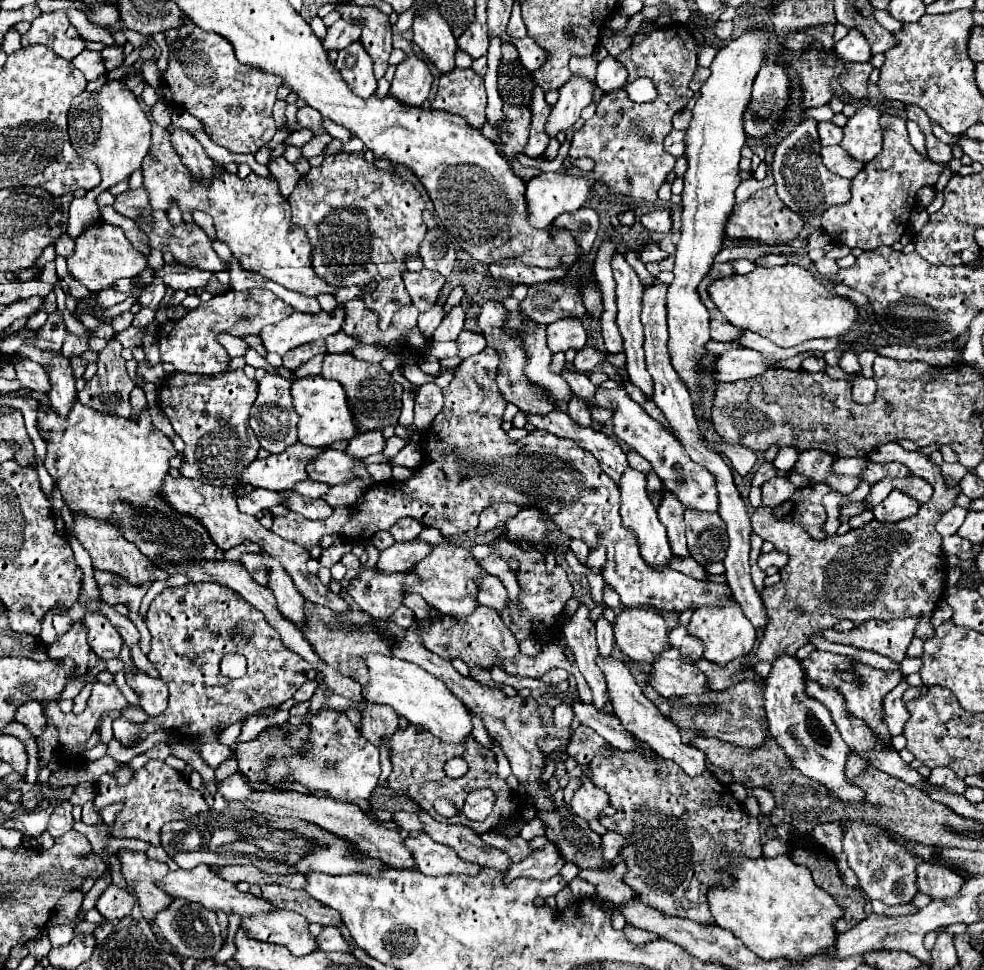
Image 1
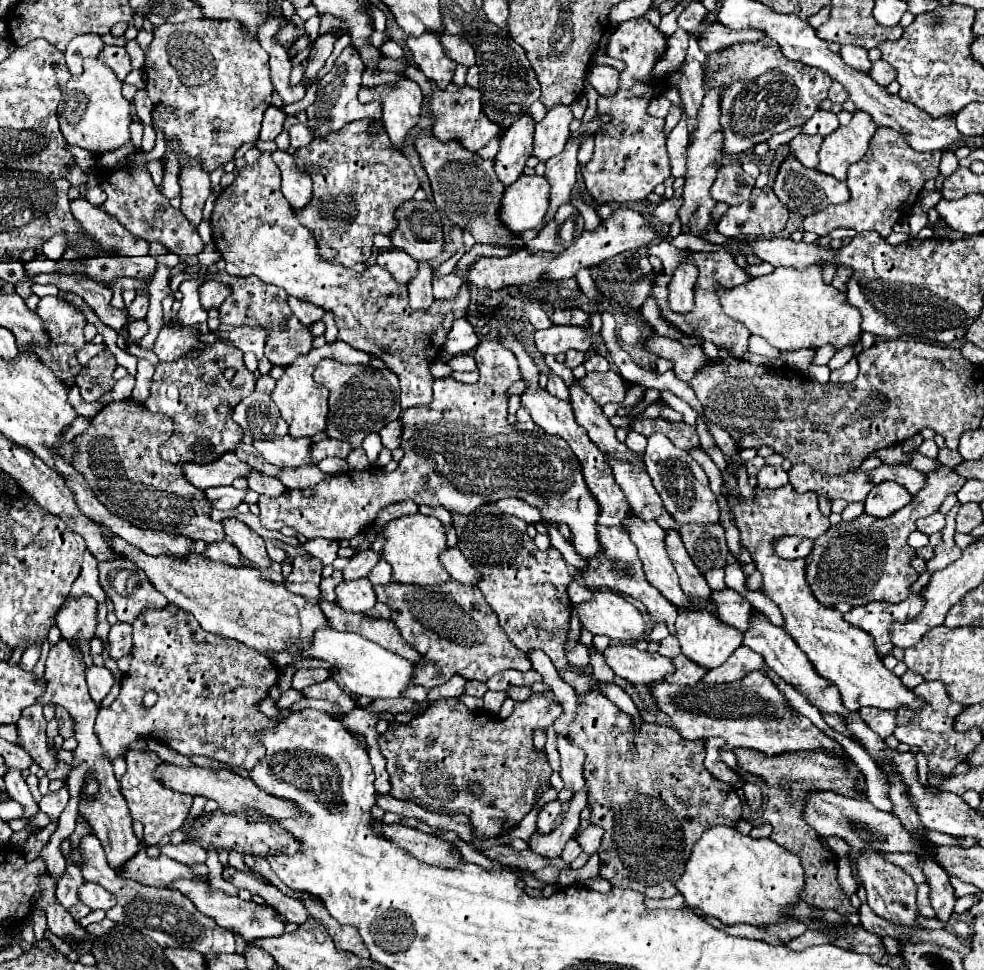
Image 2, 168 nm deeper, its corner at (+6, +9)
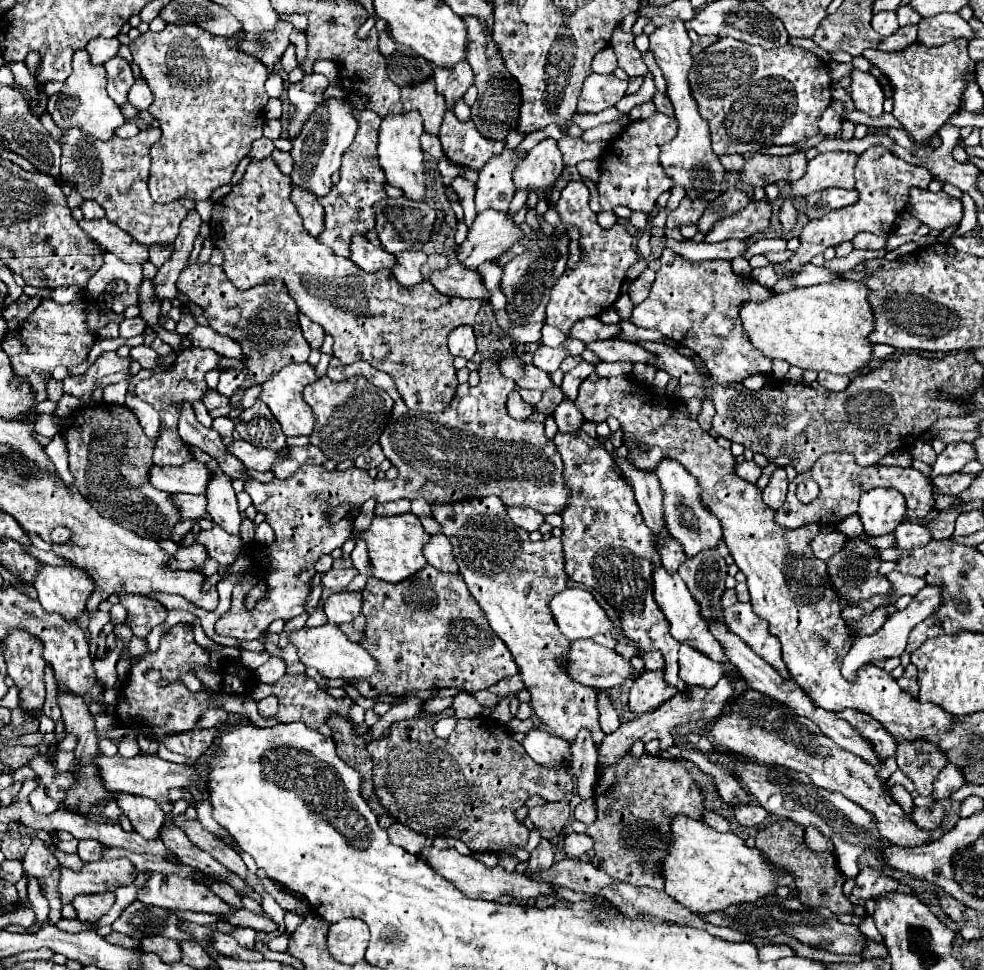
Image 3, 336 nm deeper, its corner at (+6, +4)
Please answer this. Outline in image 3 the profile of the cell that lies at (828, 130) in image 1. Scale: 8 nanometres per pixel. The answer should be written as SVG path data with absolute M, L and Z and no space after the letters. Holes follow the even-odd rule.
M828 108L820 118L820 134L834 136L840 130L840 122L842 122L842 116L836 114L832 108Z

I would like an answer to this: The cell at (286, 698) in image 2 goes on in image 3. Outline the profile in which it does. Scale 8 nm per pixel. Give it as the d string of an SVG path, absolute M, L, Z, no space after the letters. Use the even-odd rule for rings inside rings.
M268 696L268 698L258 702L258 712L262 716L276 716L276 710L278 710L278 698L276 696Z

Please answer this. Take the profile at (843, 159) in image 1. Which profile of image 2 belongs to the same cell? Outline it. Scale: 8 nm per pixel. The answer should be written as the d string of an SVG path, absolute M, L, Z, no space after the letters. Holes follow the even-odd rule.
M798 135L794 137L790 143L788 143L788 149L790 153L804 165L804 167L810 167L814 169L816 167L816 153L822 145L822 137L814 137L814 135Z

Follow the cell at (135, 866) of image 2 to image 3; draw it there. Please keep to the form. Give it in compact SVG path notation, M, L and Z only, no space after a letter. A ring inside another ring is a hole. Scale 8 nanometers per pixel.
M118 858L118 860L98 860L92 864L86 864L80 872L72 872L62 868L58 890L60 898L64 904L72 904L72 898L78 894L98 894L98 892L114 892L120 886L130 886L136 880L136 868L128 858Z

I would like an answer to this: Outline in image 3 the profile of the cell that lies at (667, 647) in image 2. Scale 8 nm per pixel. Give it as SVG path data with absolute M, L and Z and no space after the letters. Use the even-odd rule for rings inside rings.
M658 650L646 652L646 654L642 654L642 658L644 658L644 668L646 670L662 670L664 668L664 658Z

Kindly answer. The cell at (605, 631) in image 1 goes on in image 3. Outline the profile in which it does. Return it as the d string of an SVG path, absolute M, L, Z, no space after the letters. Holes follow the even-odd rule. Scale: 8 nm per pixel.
M598 690L598 712L600 712L600 716L602 716L602 718L600 718L600 724L604 726L602 730L604 730L606 734L618 730L618 726L620 726L622 722L620 722L620 716L618 716L618 712L616 712L612 700L610 700L610 694L608 694L606 690Z

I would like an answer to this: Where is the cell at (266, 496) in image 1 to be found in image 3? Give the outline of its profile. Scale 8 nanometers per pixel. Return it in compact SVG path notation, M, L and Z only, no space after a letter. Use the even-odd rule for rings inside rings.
M174 494L174 502L184 518L204 518L206 516L206 496Z

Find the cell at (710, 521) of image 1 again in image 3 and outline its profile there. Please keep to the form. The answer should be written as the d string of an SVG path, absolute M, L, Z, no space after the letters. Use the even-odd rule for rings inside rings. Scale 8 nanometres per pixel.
M716 548L702 550L700 554L696 554L696 558L688 558L680 564L678 574L700 604L704 618L722 620L720 596L724 592L726 572L728 566Z

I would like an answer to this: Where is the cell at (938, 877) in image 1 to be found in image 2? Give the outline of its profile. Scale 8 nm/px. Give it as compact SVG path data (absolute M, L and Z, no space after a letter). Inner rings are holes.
M882 853L882 855L886 861L900 867L904 873L908 873L916 885L924 883L924 873L920 869L920 861L916 861L916 857L912 857L912 853Z

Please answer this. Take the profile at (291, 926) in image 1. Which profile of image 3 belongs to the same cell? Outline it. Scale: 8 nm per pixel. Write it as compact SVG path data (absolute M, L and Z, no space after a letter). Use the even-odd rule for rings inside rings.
M152 872L150 880L138 890L138 900L152 906L206 914L226 914L230 910L236 910L200 882L194 882L190 878L178 878L174 874L164 876L158 872Z

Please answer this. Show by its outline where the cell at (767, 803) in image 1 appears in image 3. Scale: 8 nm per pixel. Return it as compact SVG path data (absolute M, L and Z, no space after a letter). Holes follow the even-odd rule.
M738 804L734 808L734 814L736 814L736 820L742 824L742 826L756 826L756 824L762 824L768 816L768 812L758 806L758 804Z

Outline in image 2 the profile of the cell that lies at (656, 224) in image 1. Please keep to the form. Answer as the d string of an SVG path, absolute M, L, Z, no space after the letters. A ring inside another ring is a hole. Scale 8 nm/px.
M672 197L672 199L666 199L662 201L656 209L654 209L654 217L662 223L673 223L678 219L678 209L682 205L682 197Z

